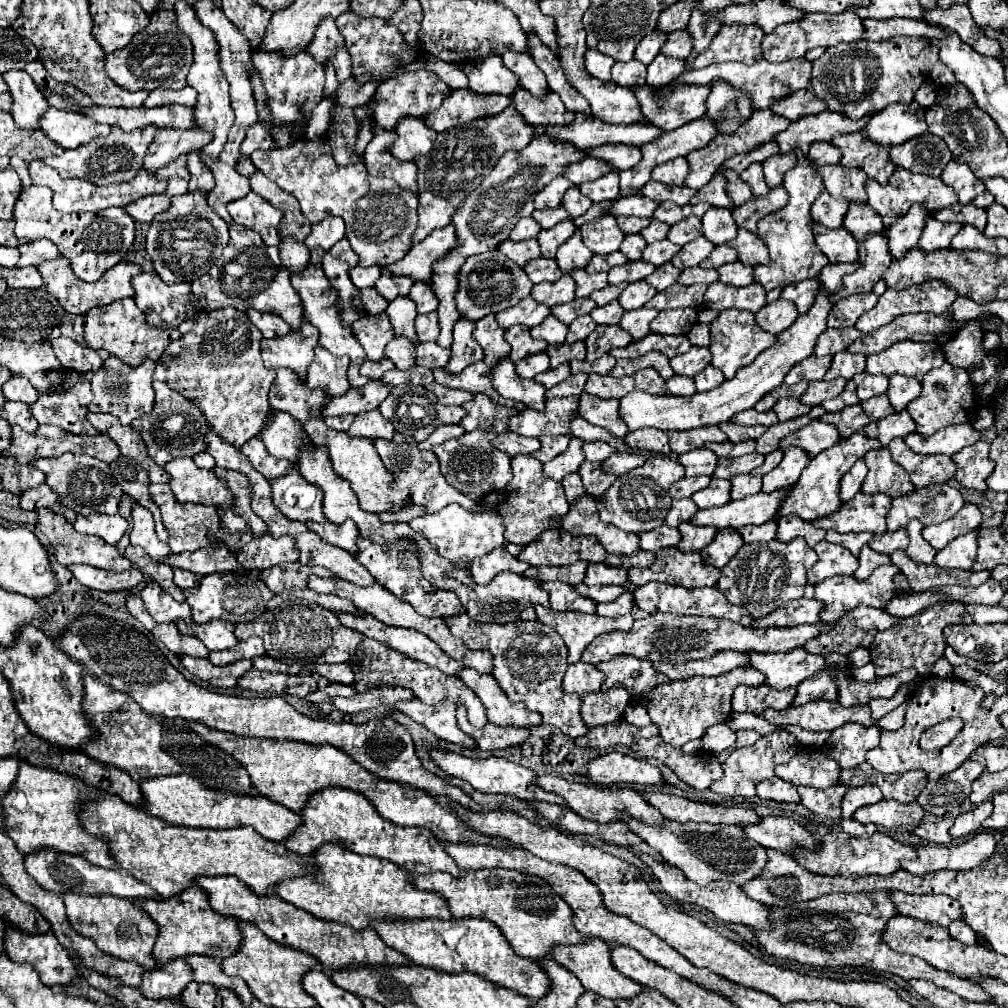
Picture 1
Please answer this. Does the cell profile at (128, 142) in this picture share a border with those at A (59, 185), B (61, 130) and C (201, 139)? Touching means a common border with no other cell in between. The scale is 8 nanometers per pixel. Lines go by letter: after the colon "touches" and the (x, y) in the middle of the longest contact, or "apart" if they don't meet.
A: touches (87, 179)
B: touches (88, 141)
C: touches (148, 147)

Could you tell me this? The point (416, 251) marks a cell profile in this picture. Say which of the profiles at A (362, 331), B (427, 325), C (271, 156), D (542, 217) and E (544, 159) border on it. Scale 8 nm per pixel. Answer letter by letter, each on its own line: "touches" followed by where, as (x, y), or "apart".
A: apart
B: apart
C: touches (402, 257)
D: apart
E: touches (447, 252)

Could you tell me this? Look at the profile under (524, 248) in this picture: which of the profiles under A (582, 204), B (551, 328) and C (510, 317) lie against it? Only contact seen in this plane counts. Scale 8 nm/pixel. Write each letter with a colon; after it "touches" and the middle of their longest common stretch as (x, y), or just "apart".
A: apart
B: apart
C: apart

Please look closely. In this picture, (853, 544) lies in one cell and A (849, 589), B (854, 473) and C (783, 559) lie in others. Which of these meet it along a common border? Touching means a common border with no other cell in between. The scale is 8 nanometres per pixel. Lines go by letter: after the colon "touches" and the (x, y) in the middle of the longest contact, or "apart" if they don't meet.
A: apart
B: apart
C: apart

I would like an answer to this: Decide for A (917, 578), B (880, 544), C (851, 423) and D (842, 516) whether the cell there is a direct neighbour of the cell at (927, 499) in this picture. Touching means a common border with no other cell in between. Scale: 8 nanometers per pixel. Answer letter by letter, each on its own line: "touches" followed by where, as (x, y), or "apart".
A: apart
B: touches (896, 529)
C: apart
D: touches (887, 514)

